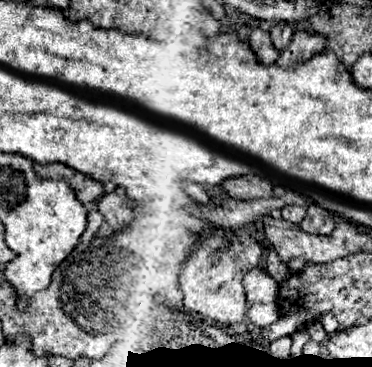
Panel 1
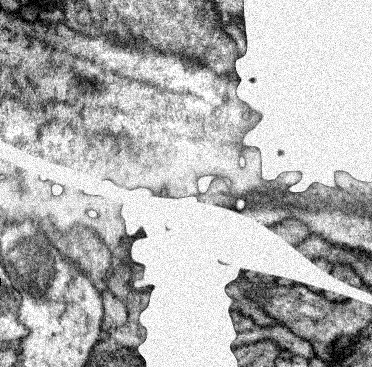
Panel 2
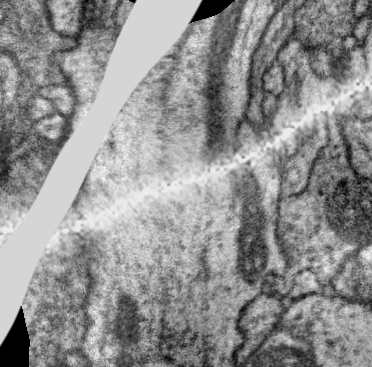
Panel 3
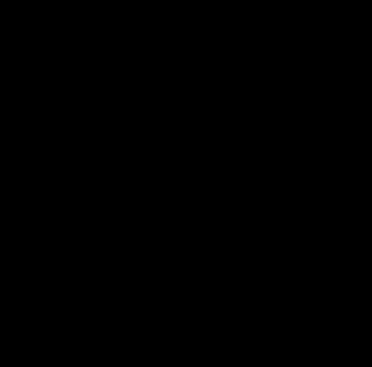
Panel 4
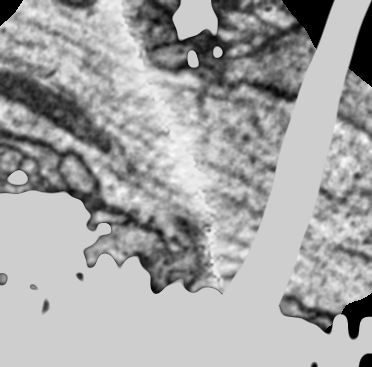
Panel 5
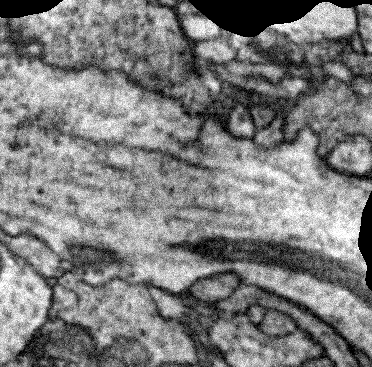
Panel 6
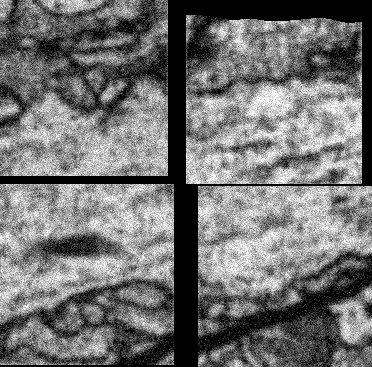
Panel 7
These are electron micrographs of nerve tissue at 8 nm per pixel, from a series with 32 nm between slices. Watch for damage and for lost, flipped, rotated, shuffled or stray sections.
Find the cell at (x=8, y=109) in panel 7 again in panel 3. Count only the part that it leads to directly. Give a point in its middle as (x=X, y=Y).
(x=65, y=9)

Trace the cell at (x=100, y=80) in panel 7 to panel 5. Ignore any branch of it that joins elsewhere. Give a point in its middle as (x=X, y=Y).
(x=162, y=33)

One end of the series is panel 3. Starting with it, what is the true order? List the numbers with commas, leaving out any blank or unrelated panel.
3, 2, 6, 5, 1, 7

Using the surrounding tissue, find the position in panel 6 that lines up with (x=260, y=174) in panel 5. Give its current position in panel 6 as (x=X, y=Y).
(x=99, y=153)

